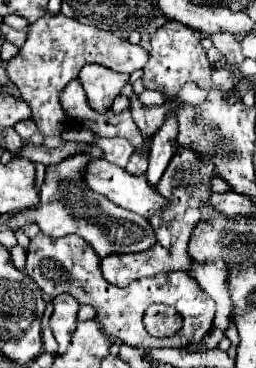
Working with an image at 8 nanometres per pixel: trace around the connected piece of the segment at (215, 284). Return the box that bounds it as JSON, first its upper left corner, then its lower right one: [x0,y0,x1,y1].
[190,260,232,330]

